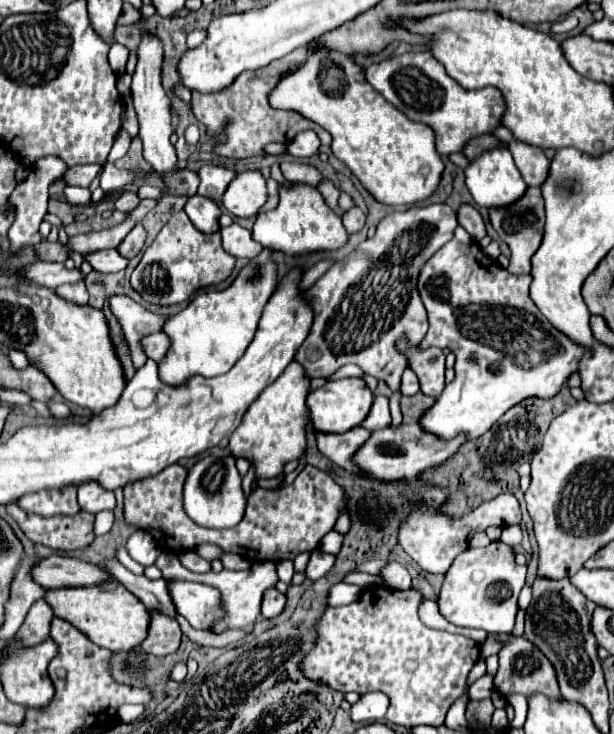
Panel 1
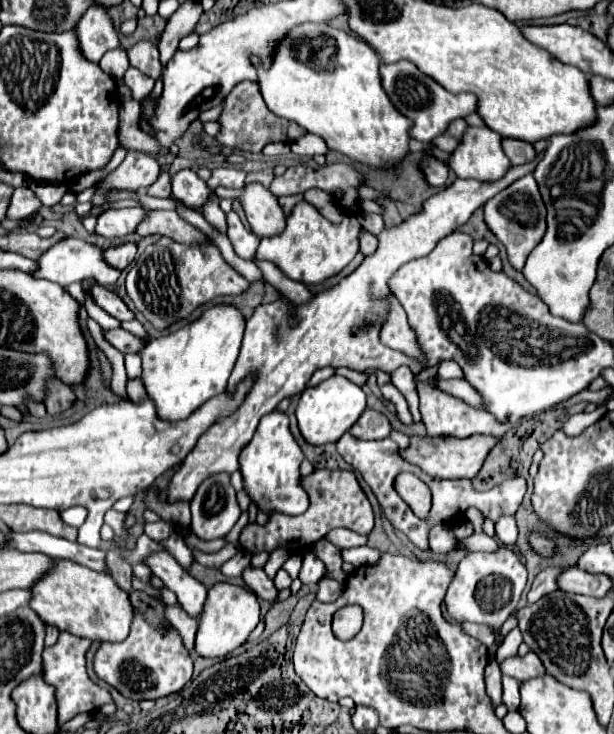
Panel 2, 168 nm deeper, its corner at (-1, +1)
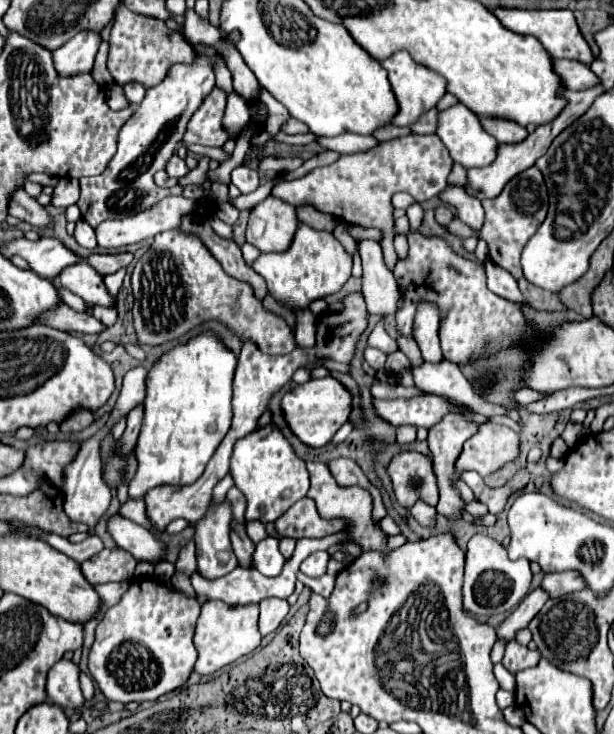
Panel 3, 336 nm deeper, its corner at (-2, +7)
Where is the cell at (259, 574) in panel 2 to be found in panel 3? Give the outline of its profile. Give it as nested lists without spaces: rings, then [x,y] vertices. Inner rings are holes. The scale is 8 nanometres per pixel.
[[[232,523],[232,531],[230,531],[230,539],[232,539],[232,549],[238,557],[240,567],[244,569],[254,569],[252,565],[252,555],[254,555],[254,543],[248,539],[244,525],[236,525]]]

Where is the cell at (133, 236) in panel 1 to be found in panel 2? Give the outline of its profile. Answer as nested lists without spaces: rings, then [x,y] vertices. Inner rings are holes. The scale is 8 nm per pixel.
[[[125,243],[125,245],[119,245],[119,247],[111,247],[103,253],[103,261],[115,269],[125,269],[133,257],[137,253],[137,245],[135,243]]]

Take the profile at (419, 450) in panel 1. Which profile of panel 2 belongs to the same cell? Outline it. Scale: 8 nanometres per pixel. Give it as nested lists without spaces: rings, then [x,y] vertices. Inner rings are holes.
[[[471,435],[467,439],[431,439],[431,437],[411,437],[411,447],[403,451],[403,459],[409,463],[419,465],[425,473],[439,477],[439,479],[457,479],[467,477],[473,479],[483,461],[487,459],[489,451],[501,441],[501,437],[489,437],[489,435]]]

